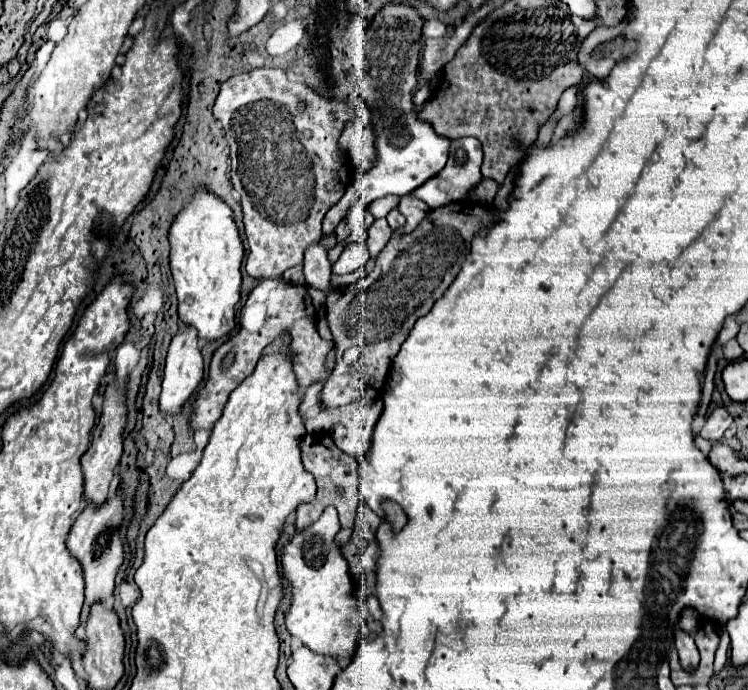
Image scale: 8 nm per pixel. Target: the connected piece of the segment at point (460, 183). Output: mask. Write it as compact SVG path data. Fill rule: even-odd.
M460 138L451 140L449 159L445 167L437 174L437 176L429 179L422 186L412 192L412 196L416 196L426 202L430 208L438 208L444 205L452 204L456 200L466 198L466 194L476 188L482 180L482 144L476 138Z

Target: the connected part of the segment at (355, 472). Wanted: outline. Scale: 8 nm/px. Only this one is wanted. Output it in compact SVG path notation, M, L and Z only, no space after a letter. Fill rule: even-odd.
M320 432L320 434L306 434L300 442L300 450L302 450L302 464L304 468L314 476L316 486L318 486L318 494L312 502L298 506L296 510L296 530L302 532L304 528L308 528L310 524L314 524L322 510L326 506L336 506L338 514L340 514L340 524L342 528L354 528L356 526L356 508L360 504L360 496L358 496L358 482L360 482L360 470L358 470L358 462L352 460L348 454L344 454L330 438L328 432ZM344 486L344 496L336 494L336 488Z

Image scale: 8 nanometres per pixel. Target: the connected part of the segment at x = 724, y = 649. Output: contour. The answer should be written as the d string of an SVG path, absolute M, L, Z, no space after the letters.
M719 625L720 644L715 653L714 672L719 673L728 660L728 650L730 648L730 637L725 630L725 625Z

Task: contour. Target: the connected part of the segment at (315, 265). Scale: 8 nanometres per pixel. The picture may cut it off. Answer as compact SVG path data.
M316 242L314 246L310 246L306 250L306 256L304 256L306 284L316 286L320 290L326 290L328 282L330 282L330 274L332 274L330 268L332 268L332 264L328 262L326 248L320 242Z

